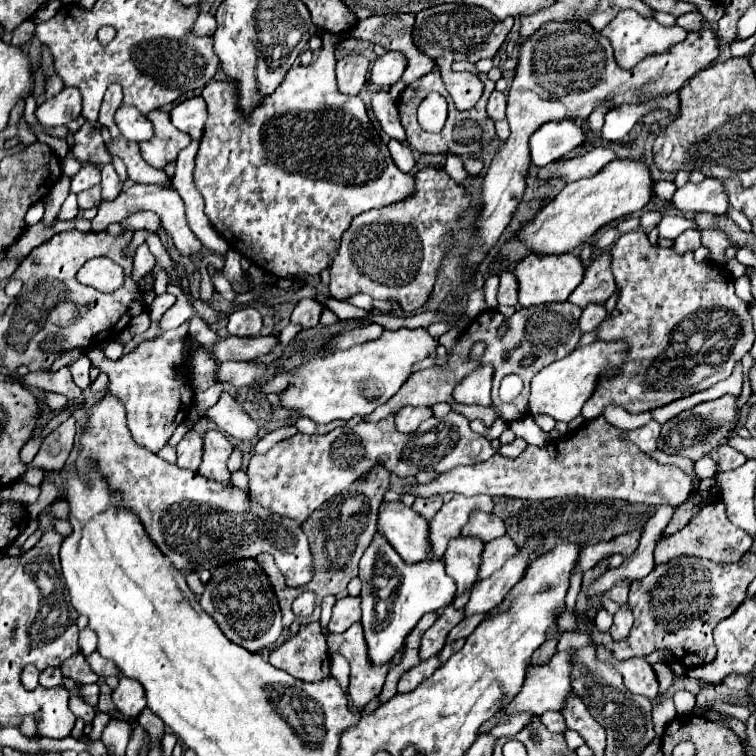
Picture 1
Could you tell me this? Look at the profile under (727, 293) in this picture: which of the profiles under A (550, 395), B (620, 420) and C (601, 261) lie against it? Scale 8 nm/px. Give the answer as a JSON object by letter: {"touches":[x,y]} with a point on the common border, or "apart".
{"A":{"touches":[607,369]},"B":{"touches":[624,409]},"C":{"touches":[612,272]}}

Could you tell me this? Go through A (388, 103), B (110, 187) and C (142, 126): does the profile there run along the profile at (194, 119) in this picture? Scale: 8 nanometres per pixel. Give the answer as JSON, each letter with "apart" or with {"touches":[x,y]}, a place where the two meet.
{"A":"apart","B":"apart","C":"apart"}

